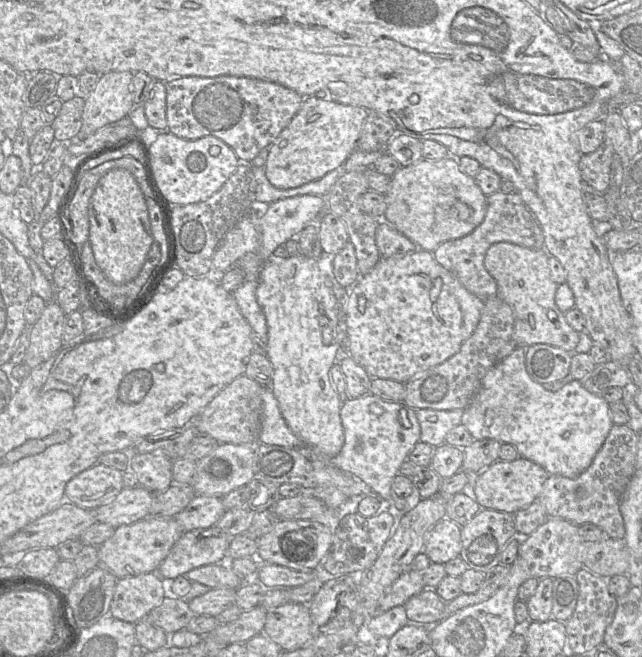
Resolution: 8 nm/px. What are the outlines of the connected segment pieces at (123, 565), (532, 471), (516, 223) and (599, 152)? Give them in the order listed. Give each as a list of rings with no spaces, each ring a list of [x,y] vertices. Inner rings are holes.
[[[146,517],[133,524],[122,525],[98,547],[99,565],[117,579],[156,572],[171,548],[184,534],[173,517]]]
[[[523,457],[509,462],[498,460],[473,476],[471,494],[482,509],[515,514],[538,498],[549,476],[542,466]]]
[[[498,190],[488,195],[486,213],[481,224],[466,236],[443,242],[432,253],[435,260],[452,272],[470,293],[487,300],[497,294],[497,283],[486,270],[484,258],[489,247],[498,242],[510,242],[532,249],[544,246],[540,224],[516,191],[505,193]]]
[[[605,143],[592,153],[582,154],[579,160],[579,170],[584,184],[604,193],[610,183],[614,155],[611,147]]]

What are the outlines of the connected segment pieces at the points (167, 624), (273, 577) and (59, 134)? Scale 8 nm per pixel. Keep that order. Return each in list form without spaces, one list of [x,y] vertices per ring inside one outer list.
[[[177,597],[164,598],[152,609],[146,619],[153,625],[162,628],[167,634],[184,629],[196,616],[189,608],[188,601]]]
[[[259,563],[257,579],[267,588],[296,588],[317,578],[316,568],[303,571],[284,566]]]
[[[75,96],[63,102],[61,110],[51,126],[54,129],[55,142],[75,140],[82,127],[82,114],[85,100]]]

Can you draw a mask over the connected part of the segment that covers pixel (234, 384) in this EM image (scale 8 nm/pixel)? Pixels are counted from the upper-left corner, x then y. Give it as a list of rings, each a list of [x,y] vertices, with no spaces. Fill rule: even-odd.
[[[246,374],[237,377],[195,417],[199,433],[214,438],[220,444],[250,444],[259,441],[262,425],[262,387]]]

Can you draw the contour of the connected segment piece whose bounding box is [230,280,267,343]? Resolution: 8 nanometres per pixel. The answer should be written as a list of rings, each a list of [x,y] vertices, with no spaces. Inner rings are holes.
[[[257,280],[243,282],[230,293],[232,293],[241,314],[247,320],[253,332],[267,343],[267,321],[263,310],[257,302],[257,286]]]

